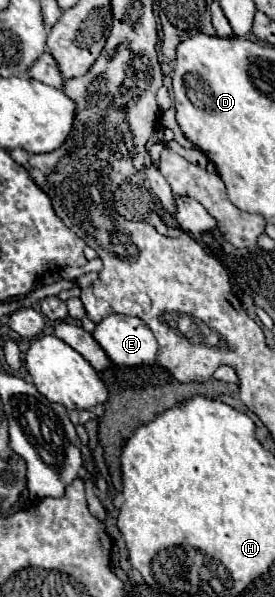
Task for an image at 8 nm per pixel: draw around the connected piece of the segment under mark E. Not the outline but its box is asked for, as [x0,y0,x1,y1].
[92,315,158,365]

